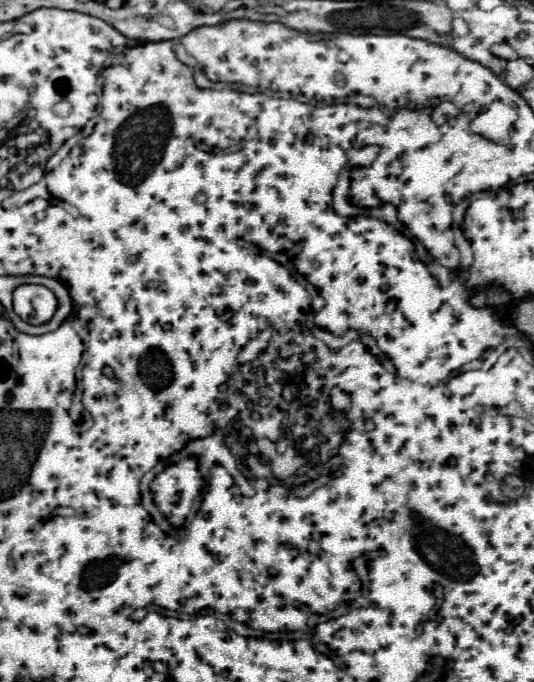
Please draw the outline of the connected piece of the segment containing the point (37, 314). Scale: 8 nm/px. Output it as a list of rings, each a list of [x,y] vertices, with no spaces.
[[[17,286],[13,292],[13,308],[19,318],[25,318],[25,322],[33,322],[33,326],[39,326],[41,322],[49,322],[57,310],[57,298],[53,292],[45,286]]]

